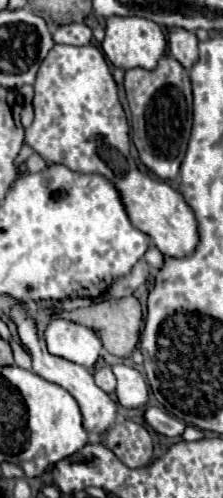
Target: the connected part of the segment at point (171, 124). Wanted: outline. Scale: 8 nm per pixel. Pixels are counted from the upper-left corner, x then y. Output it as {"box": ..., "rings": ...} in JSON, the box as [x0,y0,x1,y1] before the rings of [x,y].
{"box":[125,56,193,180],"rings":[[[163,56],[155,70],[133,68],[125,72],[125,92],[131,108],[131,138],[137,146],[141,162],[163,180],[175,180],[185,158],[191,120],[193,98],[187,70],[171,56]]]}

